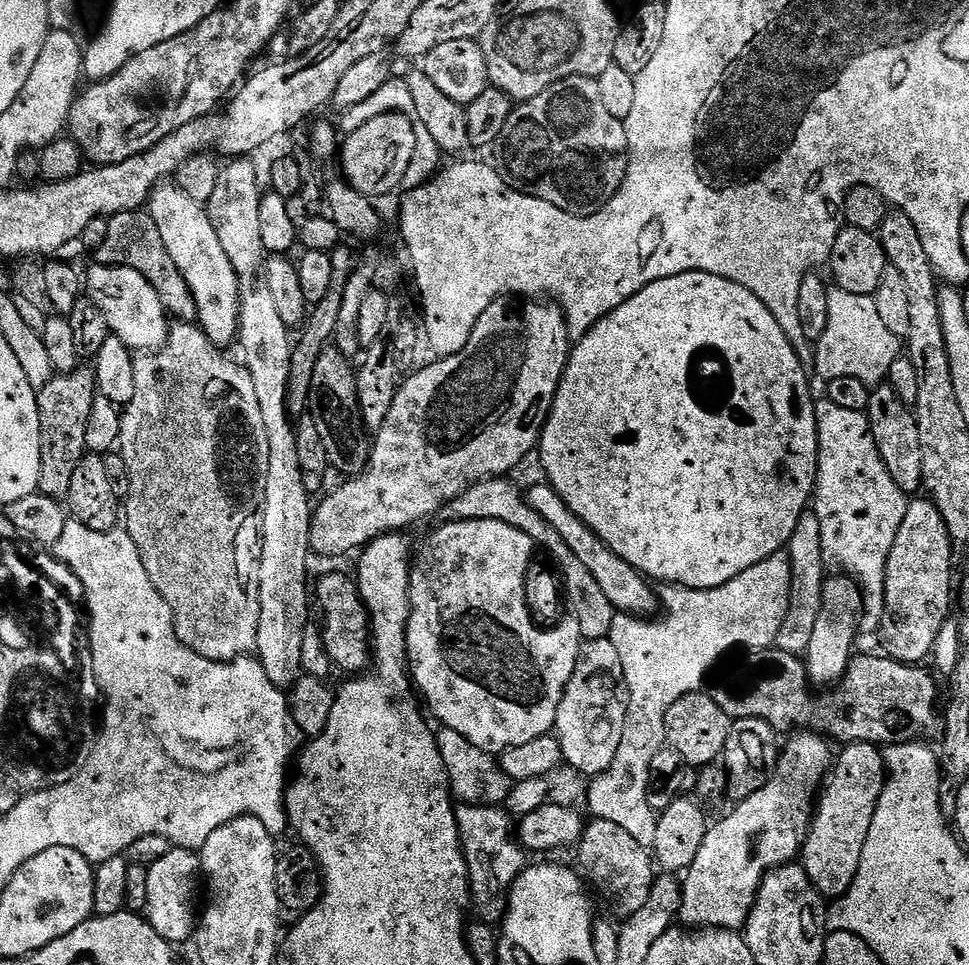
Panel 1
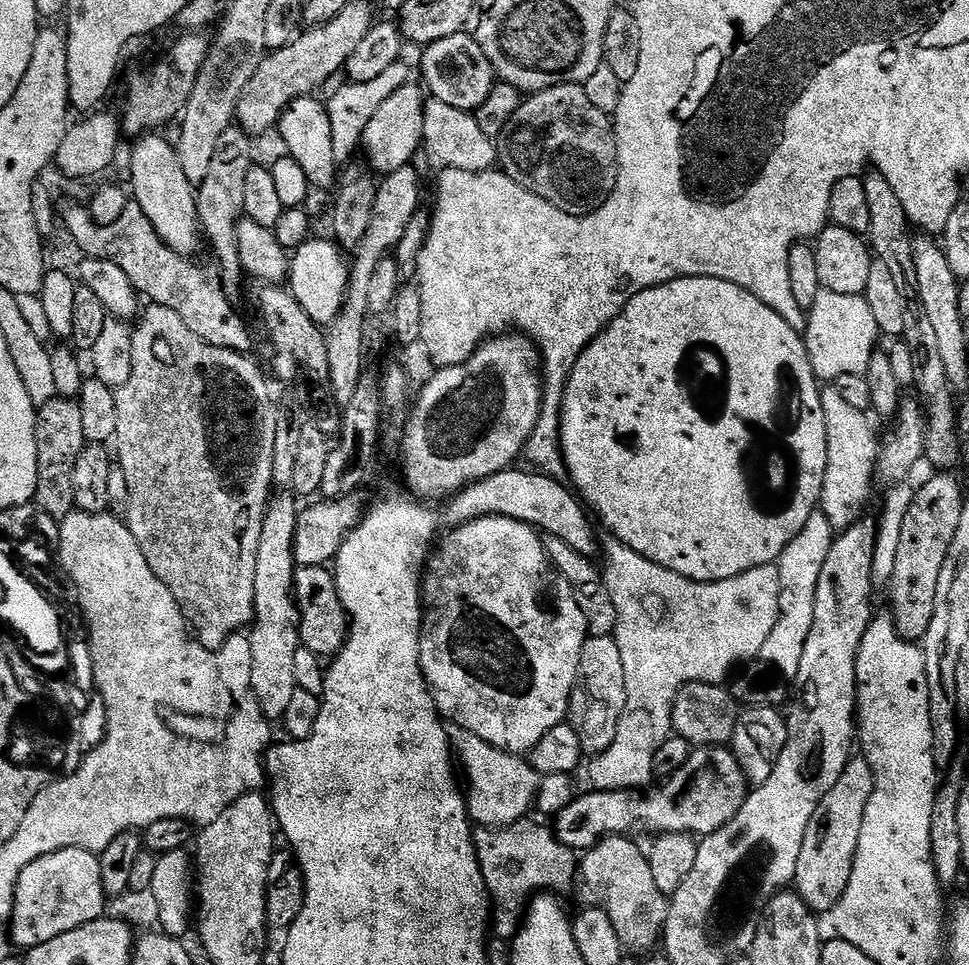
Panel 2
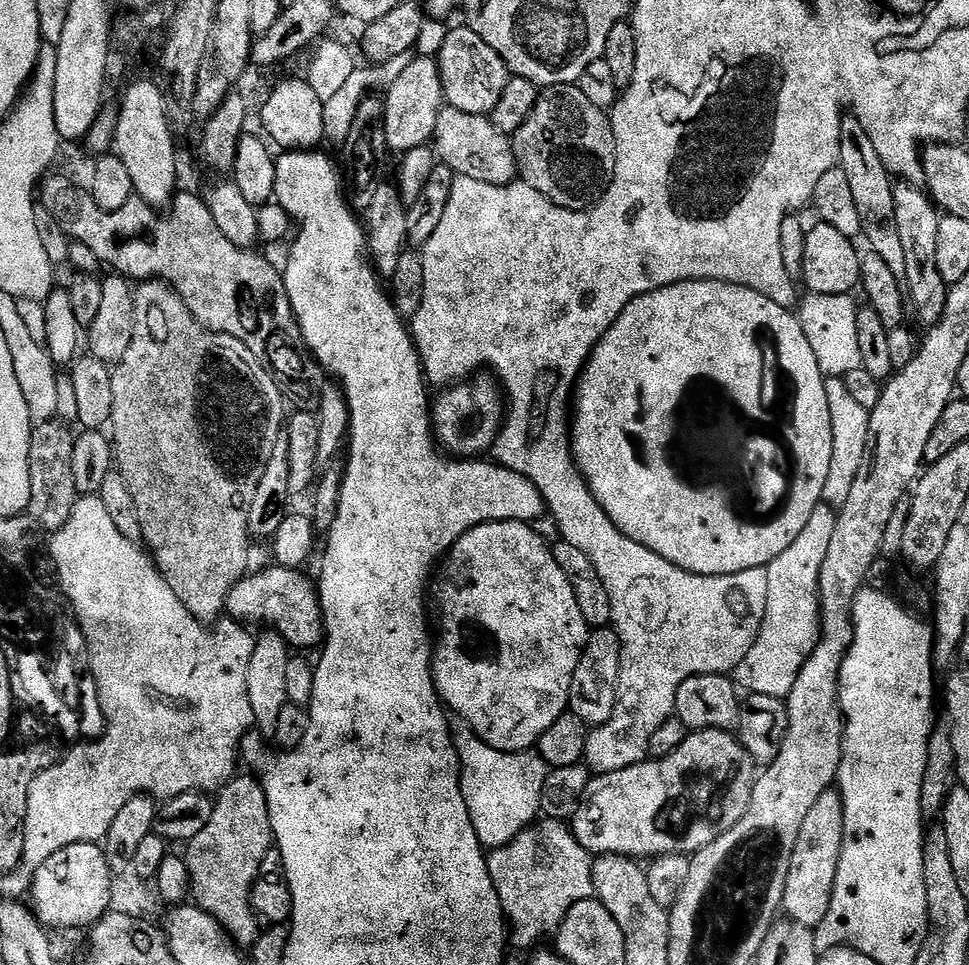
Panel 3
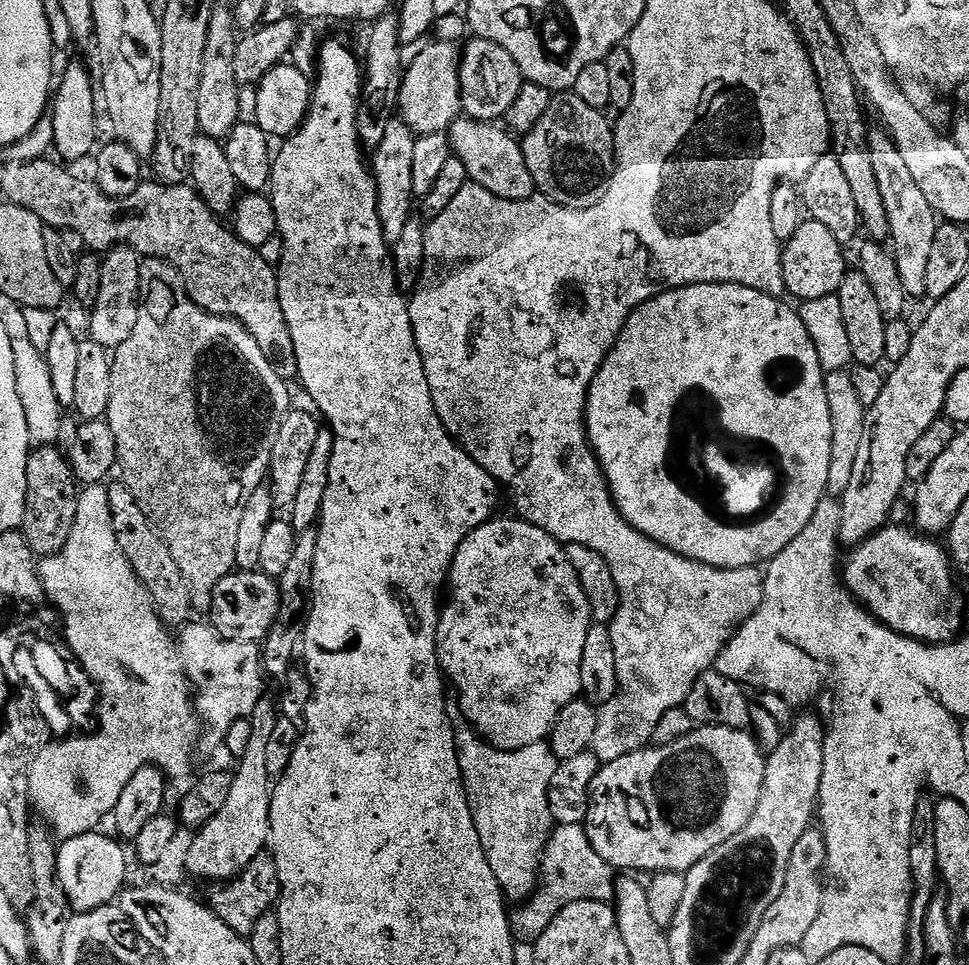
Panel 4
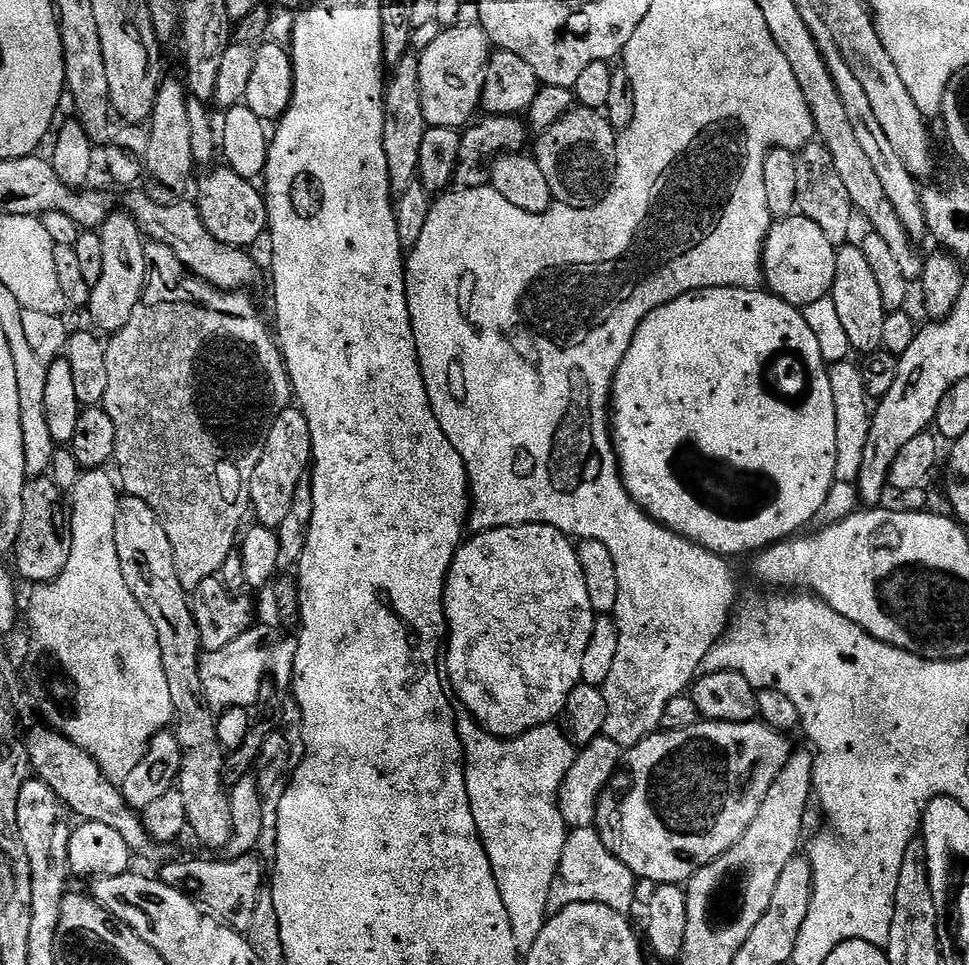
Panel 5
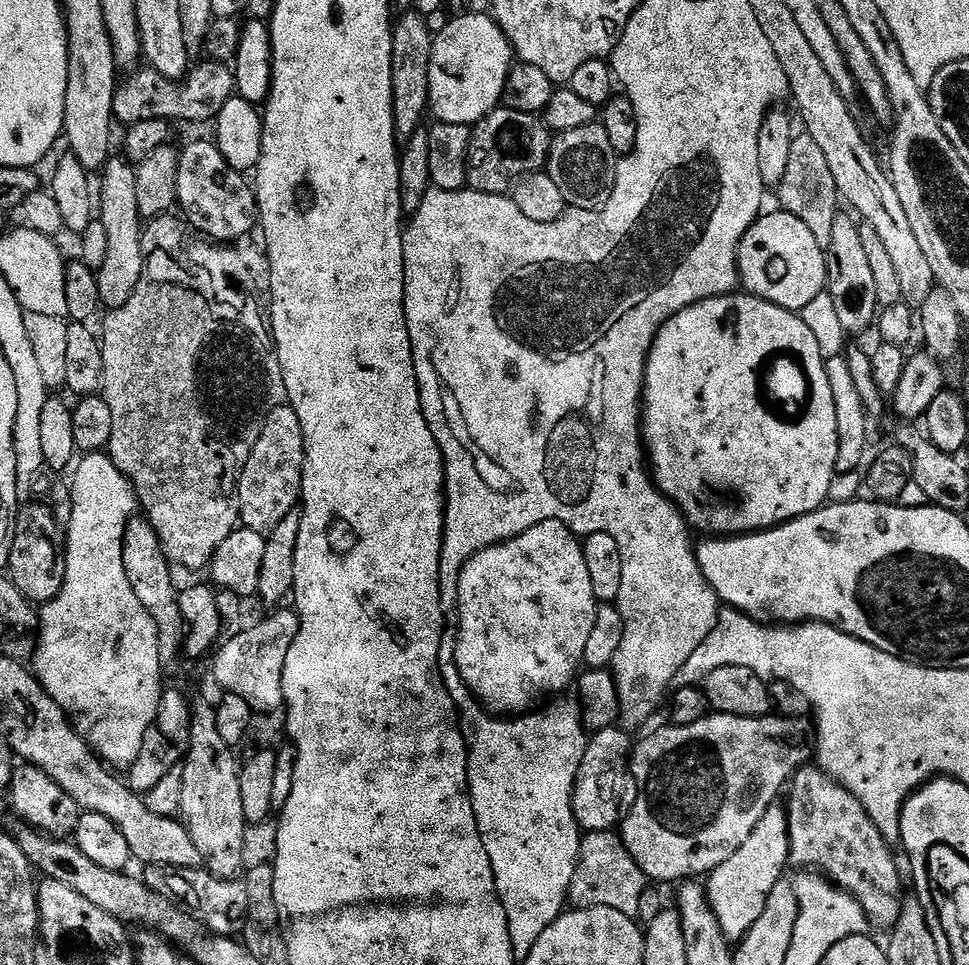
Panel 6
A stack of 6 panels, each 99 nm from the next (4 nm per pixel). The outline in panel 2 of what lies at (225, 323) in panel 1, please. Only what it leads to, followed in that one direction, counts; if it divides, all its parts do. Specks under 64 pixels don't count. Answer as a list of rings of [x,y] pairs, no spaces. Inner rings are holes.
[[[145,134],[135,141],[132,161],[128,172],[132,175],[130,196],[134,203],[146,214],[154,231],[178,254],[189,257],[202,244],[202,229],[196,218],[196,194],[194,186],[186,178],[182,165],[176,157],[171,139],[163,140],[160,134]]]

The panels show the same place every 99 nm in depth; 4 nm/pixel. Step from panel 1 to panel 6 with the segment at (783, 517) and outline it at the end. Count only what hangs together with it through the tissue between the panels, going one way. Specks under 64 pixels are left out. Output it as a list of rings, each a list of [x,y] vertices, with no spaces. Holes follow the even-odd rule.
[[[729,294],[727,296],[715,296],[709,300],[698,302],[689,308],[683,308],[678,314],[674,314],[665,324],[660,327],[658,334],[652,343],[652,349],[646,362],[644,371],[644,399],[642,401],[642,439],[646,449],[647,459],[650,461],[650,472],[656,482],[656,487],[679,508],[685,520],[693,529],[701,528],[704,534],[715,534],[717,537],[739,536],[750,532],[764,532],[768,528],[777,528],[779,524],[788,524],[791,520],[796,520],[800,516],[805,516],[811,512],[817,512],[829,503],[830,482],[836,477],[836,463],[838,462],[838,414],[834,406],[834,390],[830,390],[830,378],[826,374],[826,361],[822,350],[818,350],[818,342],[814,339],[814,334],[802,322],[802,318],[795,312],[786,310],[782,306],[774,306],[762,298],[751,294]]]

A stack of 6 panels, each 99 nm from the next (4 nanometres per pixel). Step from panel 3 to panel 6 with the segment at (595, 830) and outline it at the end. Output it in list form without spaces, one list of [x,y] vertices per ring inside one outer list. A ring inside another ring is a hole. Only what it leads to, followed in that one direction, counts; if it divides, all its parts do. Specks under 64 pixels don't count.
[[[717,712],[703,716],[698,722],[690,722],[690,726],[678,726],[669,723],[668,728],[660,728],[657,732],[652,732],[644,741],[637,743],[632,749],[630,761],[630,776],[633,781],[644,784],[640,788],[640,793],[636,796],[636,801],[632,804],[632,809],[627,809],[626,815],[622,820],[622,839],[626,850],[638,862],[638,866],[644,872],[649,881],[652,880],[676,880],[675,882],[688,882],[693,878],[704,878],[716,871],[730,854],[735,854],[738,846],[754,834],[754,826],[766,814],[768,808],[777,803],[776,795],[785,791],[786,785],[792,777],[805,767],[814,756],[814,724],[811,719],[798,716],[781,716],[779,714],[769,714],[767,716],[731,716]]]

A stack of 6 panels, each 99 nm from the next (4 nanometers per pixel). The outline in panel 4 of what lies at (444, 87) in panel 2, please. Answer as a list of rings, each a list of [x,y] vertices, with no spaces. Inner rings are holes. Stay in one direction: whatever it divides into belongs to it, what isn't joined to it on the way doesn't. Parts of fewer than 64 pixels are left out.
[[[472,38],[464,46],[460,58],[460,107],[463,115],[470,120],[503,121],[510,106],[514,106],[514,98],[518,98],[518,90],[522,90],[526,82],[518,70],[518,62],[514,62],[502,46],[494,46],[494,42],[489,40]]]

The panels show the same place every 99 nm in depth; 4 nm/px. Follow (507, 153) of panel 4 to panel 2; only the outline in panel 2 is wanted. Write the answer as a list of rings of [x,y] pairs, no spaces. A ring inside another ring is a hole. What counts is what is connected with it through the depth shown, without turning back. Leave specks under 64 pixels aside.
[[[425,99],[422,134],[424,135],[423,151],[433,165],[437,164],[437,169],[453,168],[454,170],[470,170],[471,172],[488,172],[491,169],[491,164],[497,163],[497,145],[494,143],[493,137],[482,134],[482,126],[478,126],[475,115],[458,110],[454,106],[446,106],[446,102],[441,100]]]

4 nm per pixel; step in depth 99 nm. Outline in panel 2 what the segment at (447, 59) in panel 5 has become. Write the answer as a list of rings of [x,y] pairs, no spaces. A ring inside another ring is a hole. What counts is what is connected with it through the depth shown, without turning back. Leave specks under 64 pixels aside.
[[[409,82],[394,91],[386,102],[369,118],[362,137],[362,152],[365,152],[366,163],[373,172],[387,174],[399,168],[409,167],[417,153],[421,151],[424,135],[422,118],[424,117],[425,93],[419,83]]]

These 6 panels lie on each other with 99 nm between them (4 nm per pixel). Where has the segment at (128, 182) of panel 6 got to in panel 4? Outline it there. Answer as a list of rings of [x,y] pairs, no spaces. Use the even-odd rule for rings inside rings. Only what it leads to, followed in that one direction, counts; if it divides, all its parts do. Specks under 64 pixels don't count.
[[[117,246],[111,248],[101,259],[102,286],[98,300],[90,309],[87,335],[102,347],[114,350],[134,334],[140,309],[140,266],[142,258],[133,248]]]

